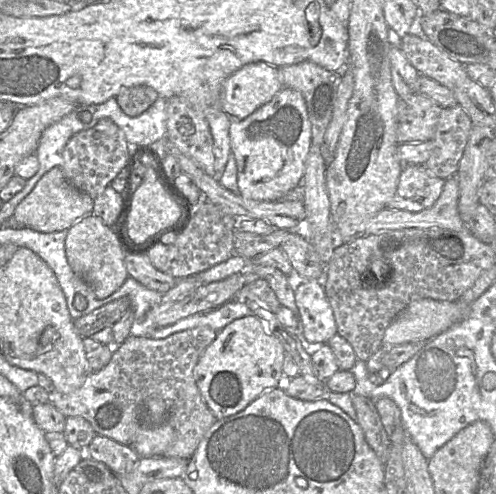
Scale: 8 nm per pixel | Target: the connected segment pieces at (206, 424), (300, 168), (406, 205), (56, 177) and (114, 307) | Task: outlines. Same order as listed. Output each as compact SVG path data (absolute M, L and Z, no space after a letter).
M199 326L174 333L164 339L129 335L123 343L113 347L111 360L104 368L97 373L87 375L83 385L72 393L53 395L51 403L65 417L83 417L91 424L95 434L129 446L134 442L137 431L146 425L144 415L147 399L160 397L167 404L166 421L174 429L174 441L165 450L163 457L189 459L216 420L196 385L194 368L201 354L213 342L218 332L208 326Z
M283 87L268 103L260 106L245 119L230 118L229 138L237 165L239 194L242 197L274 201L302 185L312 137L306 102L300 92Z
M403 165L396 194L387 207L411 212L425 210L436 203L443 192L444 185L445 180L434 176L424 165Z
M60 166L46 172L32 191L17 205L12 217L25 228L39 232L69 230L78 220L92 214L93 199L72 186L65 178Z
M123 297L75 319L73 324L80 336L90 337L105 327L113 326L128 308L130 301L127 297Z

